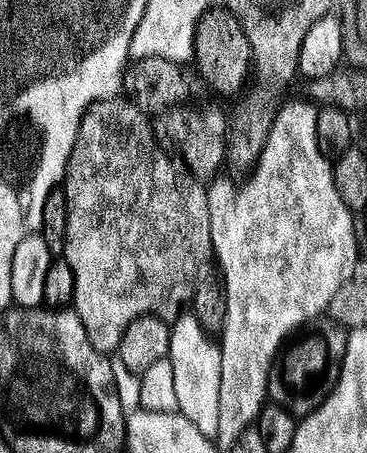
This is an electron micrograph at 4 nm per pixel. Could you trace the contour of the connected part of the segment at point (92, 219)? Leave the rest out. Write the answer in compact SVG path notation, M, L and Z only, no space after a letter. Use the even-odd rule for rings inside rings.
M116 96L107 97L104 101L97 101L86 110L78 128L78 139L74 143L74 150L70 152L70 157L66 160L66 176L64 178L64 186L66 185L66 242L62 245L61 256L68 263L68 267L72 267L72 275L76 279L72 308L75 313L80 315L80 323L84 323L84 331L88 335L92 347L96 347L96 351L107 355L113 354L117 350L124 331L137 317L154 314L163 317L163 320L168 323L176 321L185 310L183 309L184 305L189 304L199 285L206 279L204 277L210 267L213 268L216 259L211 237L207 186L201 185L198 182L201 180L187 169L181 160L173 161L165 151L167 152L158 138L154 136L151 118L143 113L133 101Z

